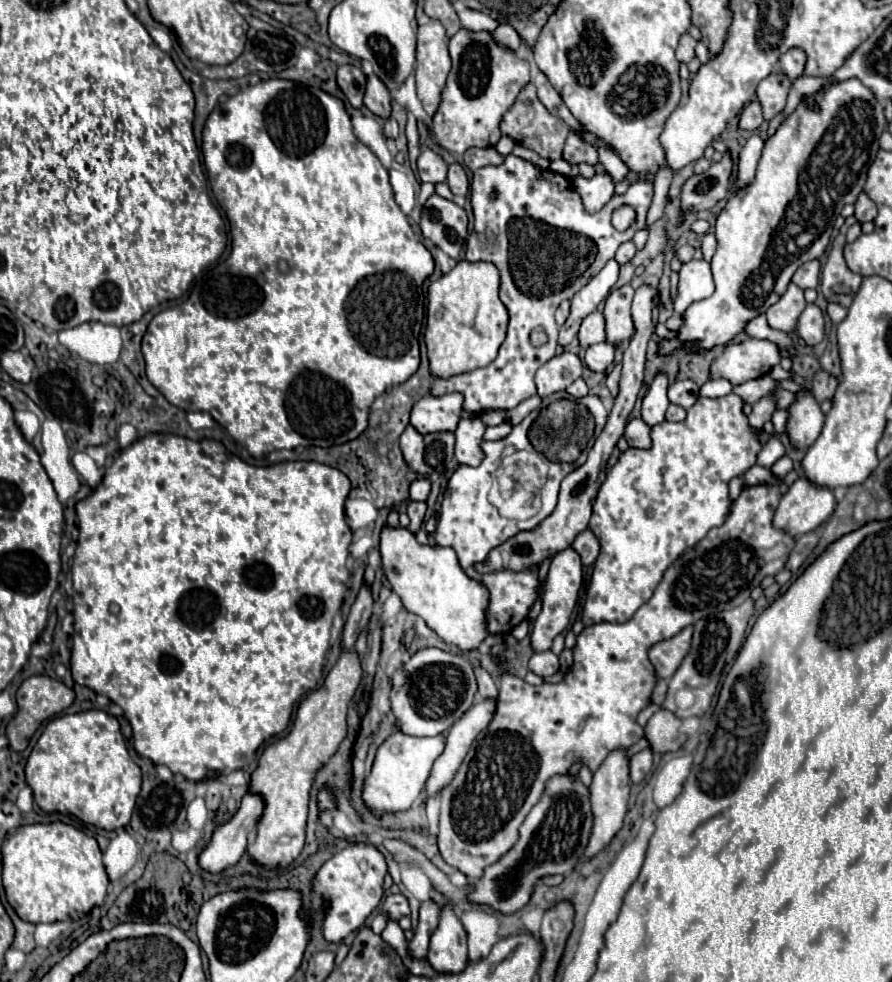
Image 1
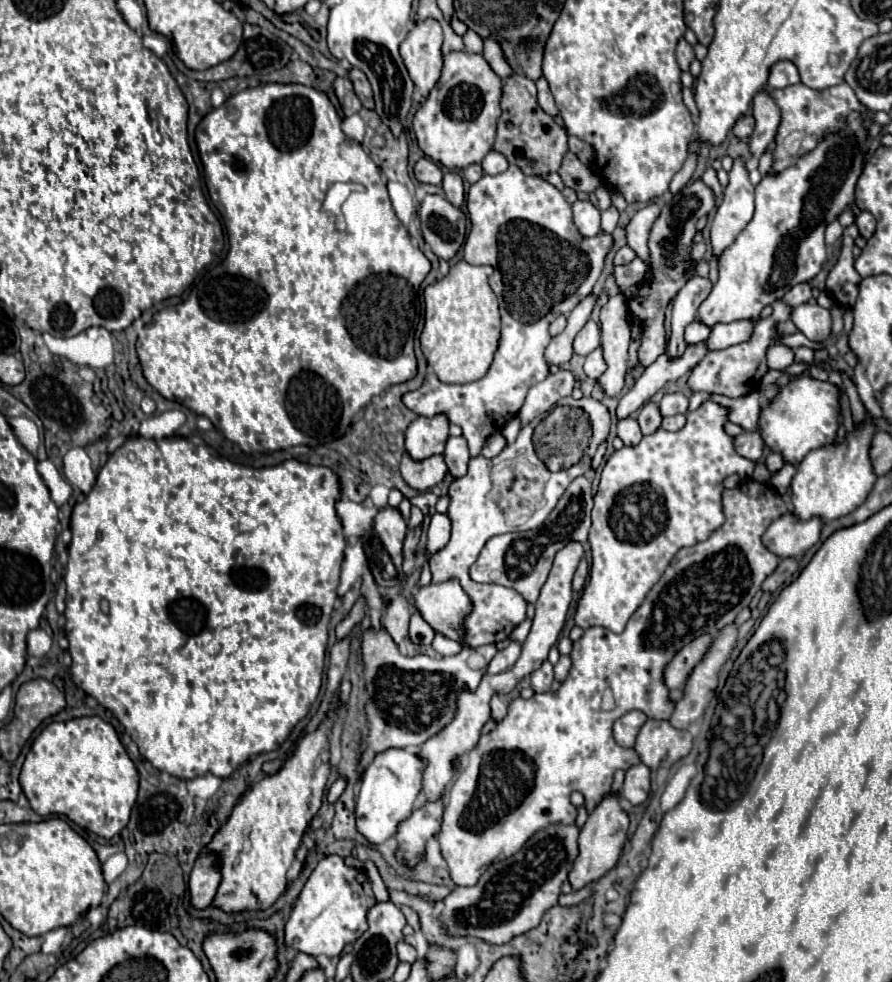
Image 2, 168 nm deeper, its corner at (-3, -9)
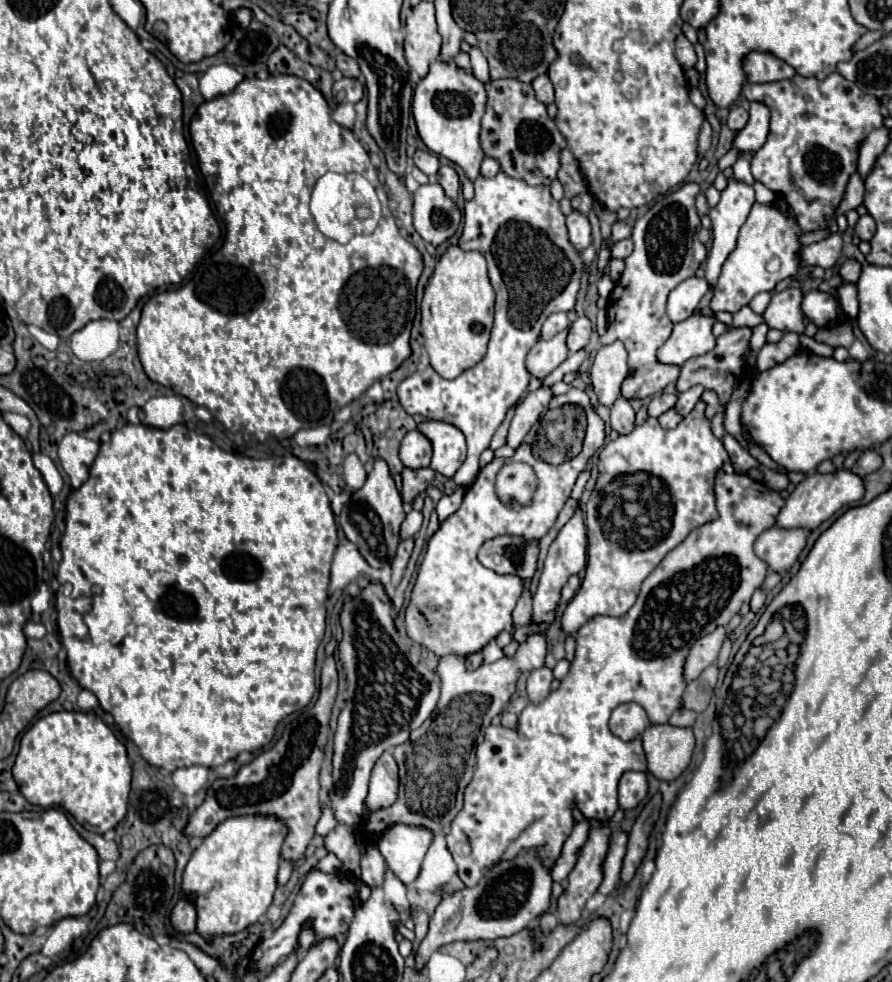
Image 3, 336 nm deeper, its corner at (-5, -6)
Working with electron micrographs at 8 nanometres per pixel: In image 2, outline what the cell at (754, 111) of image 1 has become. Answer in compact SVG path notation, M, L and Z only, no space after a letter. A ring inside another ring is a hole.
M746 113L744 117L740 117L740 119L736 121L736 125L734 125L732 131L734 131L736 137L740 137L740 139L748 139L750 133L754 131L754 117L752 117L750 113Z

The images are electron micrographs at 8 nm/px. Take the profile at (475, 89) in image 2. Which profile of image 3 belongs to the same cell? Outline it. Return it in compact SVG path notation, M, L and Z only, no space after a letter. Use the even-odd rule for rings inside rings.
M432 62L428 74L418 82L412 100L412 114L418 126L418 134L426 148L434 154L458 164L468 180L476 180L484 152L480 150L480 118L486 106L484 84L472 74L460 70L454 62Z

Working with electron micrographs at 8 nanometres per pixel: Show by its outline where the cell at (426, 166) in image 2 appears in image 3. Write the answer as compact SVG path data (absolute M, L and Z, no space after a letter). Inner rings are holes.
M416 150L414 152L414 164L426 174L426 176L436 176L438 172L438 158L432 152L424 152L424 150Z

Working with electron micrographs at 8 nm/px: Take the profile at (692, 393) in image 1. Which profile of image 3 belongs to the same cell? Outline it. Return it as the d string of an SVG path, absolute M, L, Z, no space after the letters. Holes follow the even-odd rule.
M658 394L648 402L648 416L658 418L666 410L674 408L674 404L676 404L676 394Z

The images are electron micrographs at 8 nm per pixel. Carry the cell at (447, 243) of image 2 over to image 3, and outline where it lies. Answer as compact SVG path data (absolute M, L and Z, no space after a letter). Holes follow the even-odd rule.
M436 182L424 184L414 192L412 218L416 232L432 246L440 246L456 232L462 214Z

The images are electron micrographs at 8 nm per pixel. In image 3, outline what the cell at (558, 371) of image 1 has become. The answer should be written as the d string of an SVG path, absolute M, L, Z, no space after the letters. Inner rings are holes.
M538 388L522 400L522 404L516 408L516 414L514 414L510 428L508 428L506 444L510 448L518 448L522 444L522 440L530 432L532 424L538 422L538 418L548 410L550 398L552 398L550 388Z

